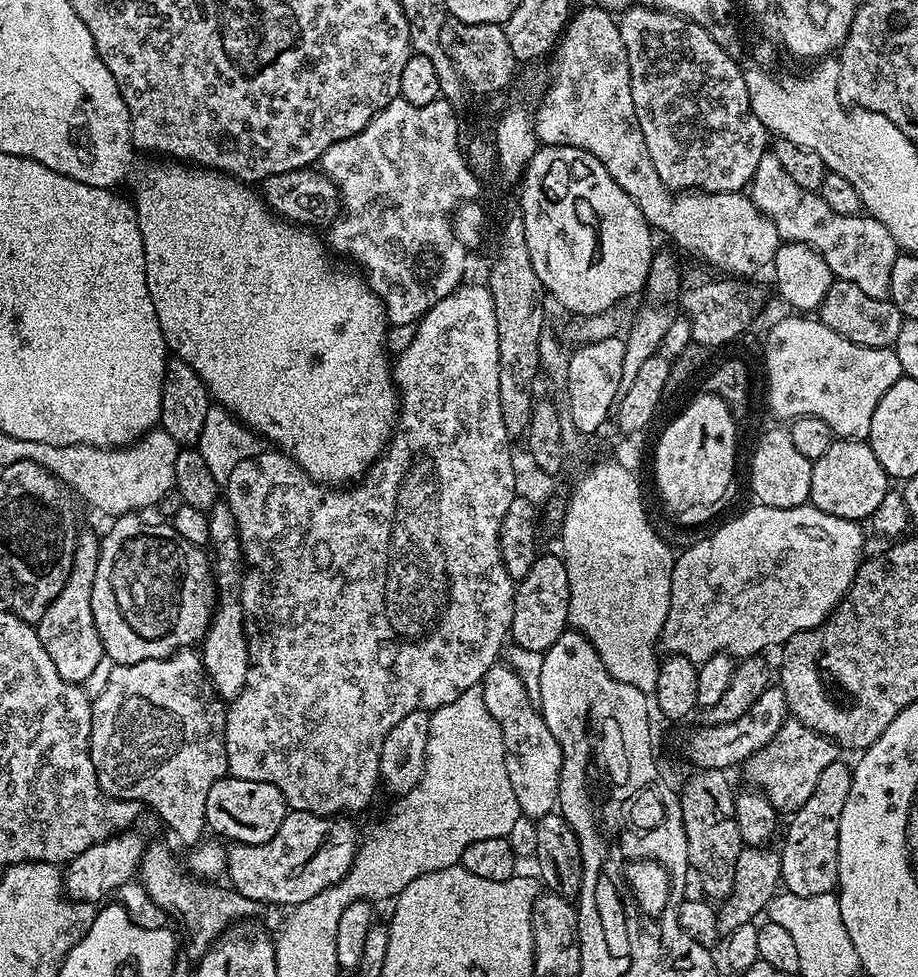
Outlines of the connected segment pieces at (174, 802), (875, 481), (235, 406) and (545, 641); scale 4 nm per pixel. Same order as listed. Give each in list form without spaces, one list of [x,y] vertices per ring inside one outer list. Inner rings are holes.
[[[181,648],[161,660],[115,665],[105,690],[92,701],[88,753],[102,790],[116,800],[139,800],[147,807],[149,804],[168,823],[169,830],[180,835],[184,846],[200,843],[206,832],[206,794],[210,794],[214,782],[229,775],[224,745],[225,715],[225,701],[212,689],[199,651]]]
[[[855,438],[833,439],[830,450],[822,454],[822,458],[812,461],[810,474],[810,494],[808,499],[818,510],[843,520],[867,521],[874,514],[878,502],[882,502],[882,494],[890,491],[890,478],[884,472],[882,462],[874,458],[874,450],[865,441]]]
[[[184,162],[164,163],[168,164],[156,164],[141,174],[136,184],[134,207],[144,243],[146,282],[169,349],[200,375],[209,397],[217,405],[227,409],[237,421],[292,459],[311,480],[329,486],[348,486],[359,481],[387,448],[398,419],[398,389],[390,360],[388,364],[390,352],[386,347],[390,325],[384,315],[383,302],[373,294],[363,275],[355,276],[339,268],[328,257],[329,249],[324,249],[316,241],[311,227],[293,224],[291,220],[277,216],[264,203],[263,195],[252,189],[255,187],[210,168],[189,166]]]
[[[556,554],[537,555],[534,566],[530,566],[530,574],[518,581],[515,589],[511,643],[522,650],[545,653],[569,627],[570,582],[563,559]]]

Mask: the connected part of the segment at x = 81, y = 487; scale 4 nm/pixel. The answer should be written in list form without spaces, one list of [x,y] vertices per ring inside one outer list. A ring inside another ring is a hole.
[[[153,430],[123,448],[95,448],[89,444],[42,444],[38,448],[38,462],[51,475],[68,485],[81,501],[84,499],[90,507],[105,512],[108,518],[115,518],[139,513],[139,508],[155,509],[162,494],[173,491],[175,459],[181,449],[181,445],[170,434]]]

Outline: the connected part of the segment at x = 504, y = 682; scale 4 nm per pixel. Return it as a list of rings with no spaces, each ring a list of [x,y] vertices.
[[[497,662],[490,670],[486,670],[482,681],[484,705],[490,710],[490,716],[502,730],[502,742],[504,743],[504,765],[506,774],[510,774],[510,786],[514,786],[514,798],[518,798],[521,817],[530,818],[535,822],[557,811],[560,799],[560,775],[562,774],[562,750],[560,744],[550,734],[550,726],[546,726],[539,707],[530,697],[530,690],[525,687],[522,678],[506,662]]]

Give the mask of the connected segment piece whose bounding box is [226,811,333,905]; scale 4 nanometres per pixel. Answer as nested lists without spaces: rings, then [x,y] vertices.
[[[289,811],[282,822],[278,834],[270,838],[265,844],[237,844],[228,848],[227,879],[231,887],[241,892],[246,898],[264,904],[284,904],[288,900],[288,887],[292,879],[311,862],[321,855],[326,841],[329,839],[328,831],[333,821],[327,816],[316,816],[312,812]]]

